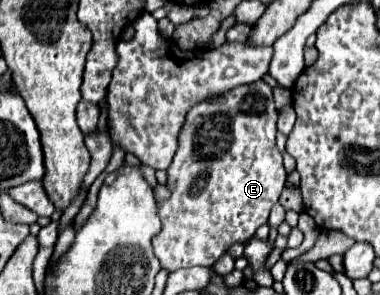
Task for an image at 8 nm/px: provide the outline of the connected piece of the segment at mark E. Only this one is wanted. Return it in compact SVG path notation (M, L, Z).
M266 81L240 85L224 95L208 97L188 111L178 135L178 151L168 167L168 189L172 197L158 211L162 231L152 239L162 269L172 273L182 267L212 267L232 243L246 243L268 221L270 209L278 201L286 181L282 153L276 147L276 119L278 111L272 99L272 87Z

